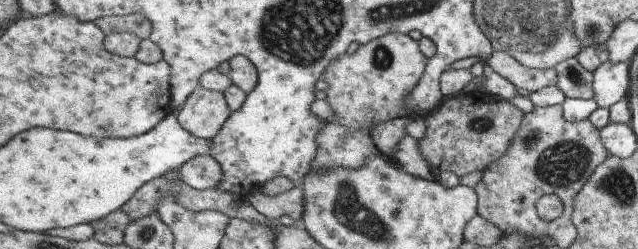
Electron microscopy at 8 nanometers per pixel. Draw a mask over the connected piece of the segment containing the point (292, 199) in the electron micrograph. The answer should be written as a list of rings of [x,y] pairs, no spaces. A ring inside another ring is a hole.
[[[299,184],[284,193],[269,196],[257,190],[253,191],[249,200],[253,206],[270,219],[279,220],[281,216],[289,216],[295,220],[296,225],[304,228],[302,216],[304,215],[305,193]]]

